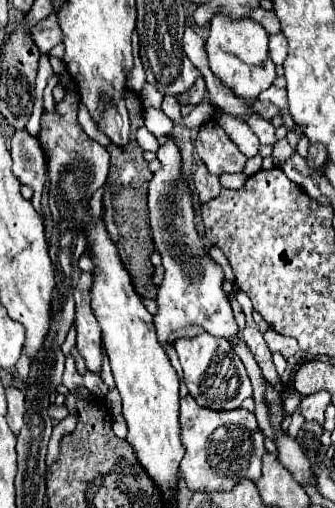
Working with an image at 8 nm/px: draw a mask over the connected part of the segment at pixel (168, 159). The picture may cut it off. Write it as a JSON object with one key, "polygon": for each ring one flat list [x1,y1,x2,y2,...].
{"polygon":[[168,140,164,146,158,148,156,158,160,162,158,160,150,162,150,170,154,170,154,176,148,184,148,210,150,210,152,240,162,256,164,266,164,280,158,286,156,294,158,312,154,314,158,340,160,344,166,344,166,338,172,330,198,324,206,332,226,338,230,344,240,344,242,340,238,336,238,324,232,316,230,300,222,290,224,272,206,252,204,240,200,238,194,222,196,212,192,204,192,190,186,184,180,148,174,144,174,140]]}

